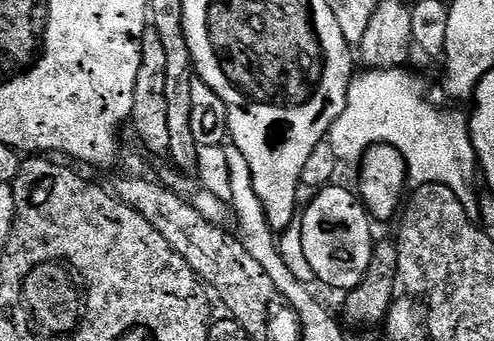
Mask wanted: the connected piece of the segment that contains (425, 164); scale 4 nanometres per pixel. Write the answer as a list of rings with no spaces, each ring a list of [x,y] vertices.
[[[404,68],[367,69],[348,85],[342,114],[332,123],[328,135],[337,161],[359,163],[372,145],[390,145],[403,157],[407,183],[414,188],[428,184],[455,187],[478,172],[471,125],[467,115],[444,110],[428,100],[423,80]]]

